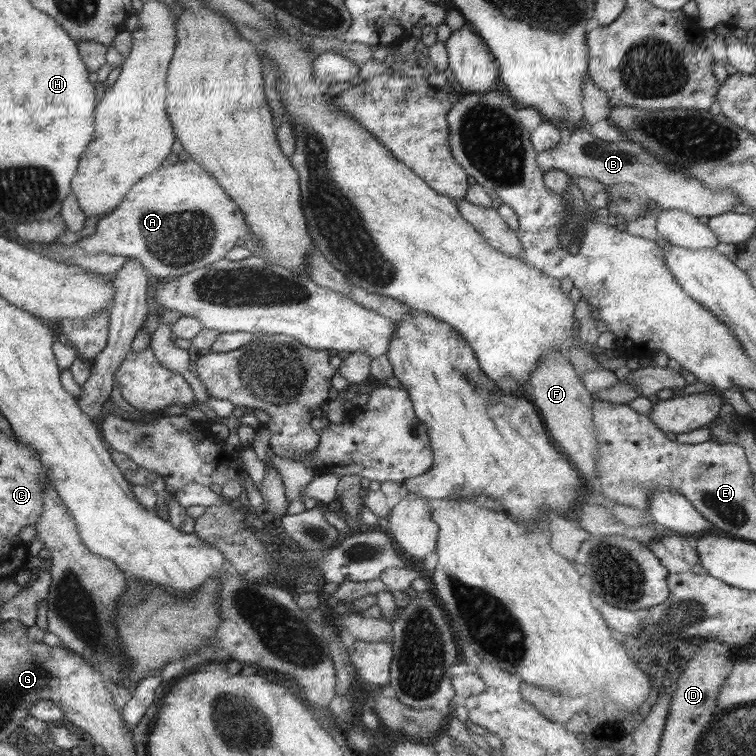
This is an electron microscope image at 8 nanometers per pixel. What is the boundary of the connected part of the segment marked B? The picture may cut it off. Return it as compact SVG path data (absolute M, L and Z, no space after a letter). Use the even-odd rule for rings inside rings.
M576 129L567 144L559 143L551 150L539 152L537 164L543 171L561 171L571 178L582 177L584 180L598 181L612 189L617 196L621 185L624 185L624 191L627 188L636 189L645 205L656 206L660 211L679 210L696 219L733 212L735 206L741 205L731 188L720 188L720 192L713 192L698 179L687 177L687 174L679 173L677 169L665 168L665 164L649 156L647 150L641 149L639 145L625 140L615 143L601 141L591 136L587 129Z

